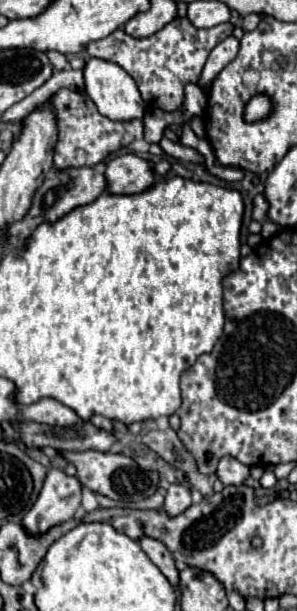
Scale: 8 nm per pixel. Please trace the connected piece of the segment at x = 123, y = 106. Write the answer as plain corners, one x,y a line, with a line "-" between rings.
88,59
86,67
84,67
84,81
86,81
86,93
88,97
94,101
94,105
98,107
98,111
112,119
112,121
134,121
134,119
142,119
144,111
146,111
146,103
140,97
140,91
134,83
134,79
130,79
130,75
126,75
126,71
122,71
122,67
118,67
116,63
106,63
102,59

